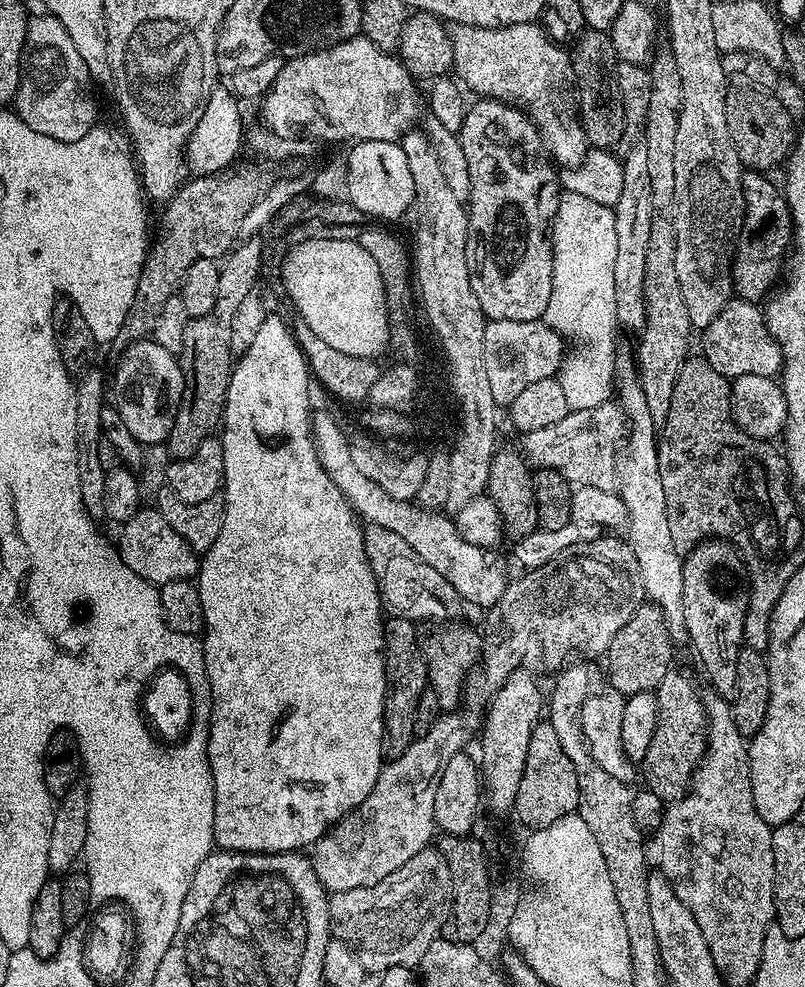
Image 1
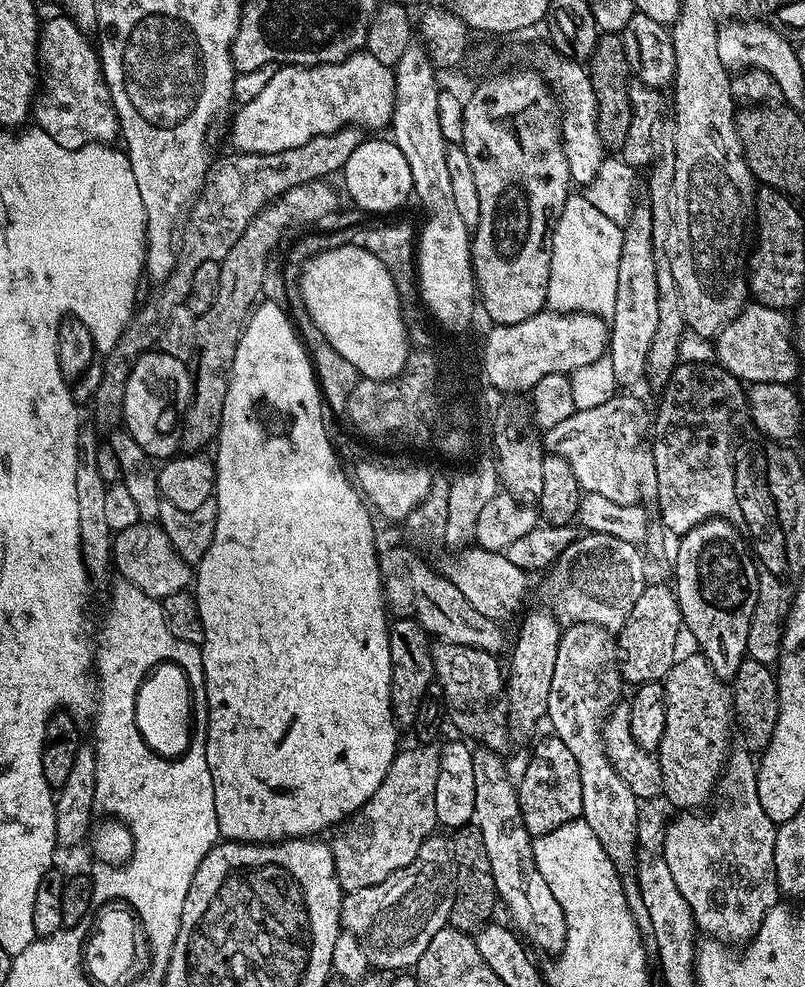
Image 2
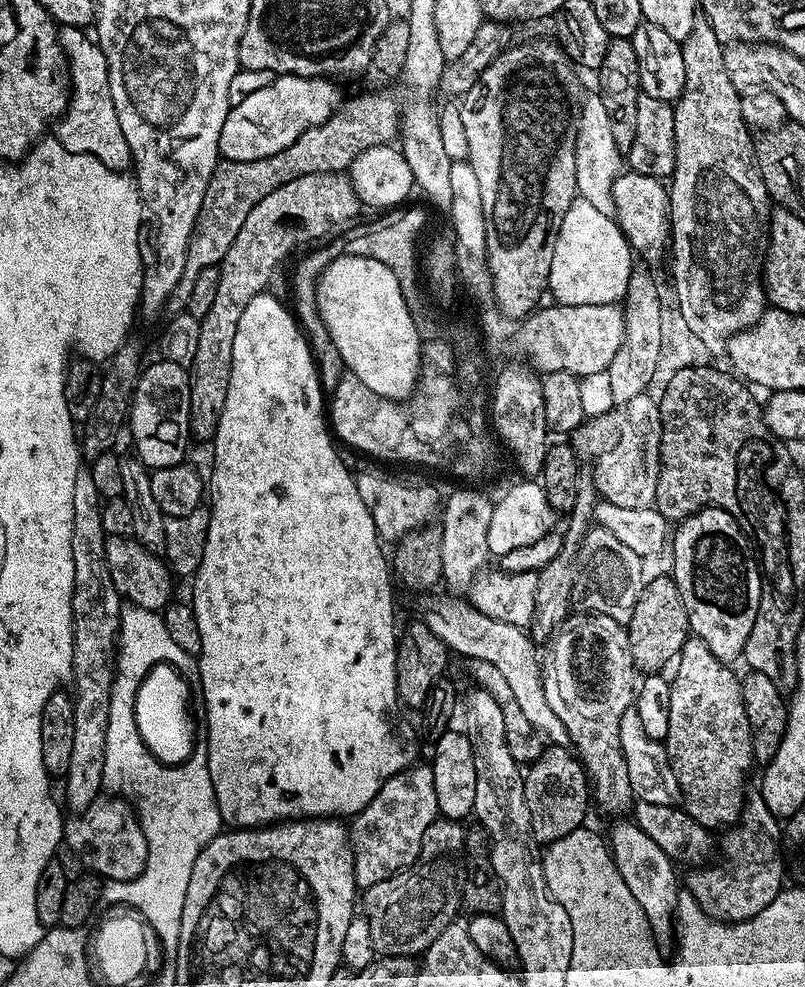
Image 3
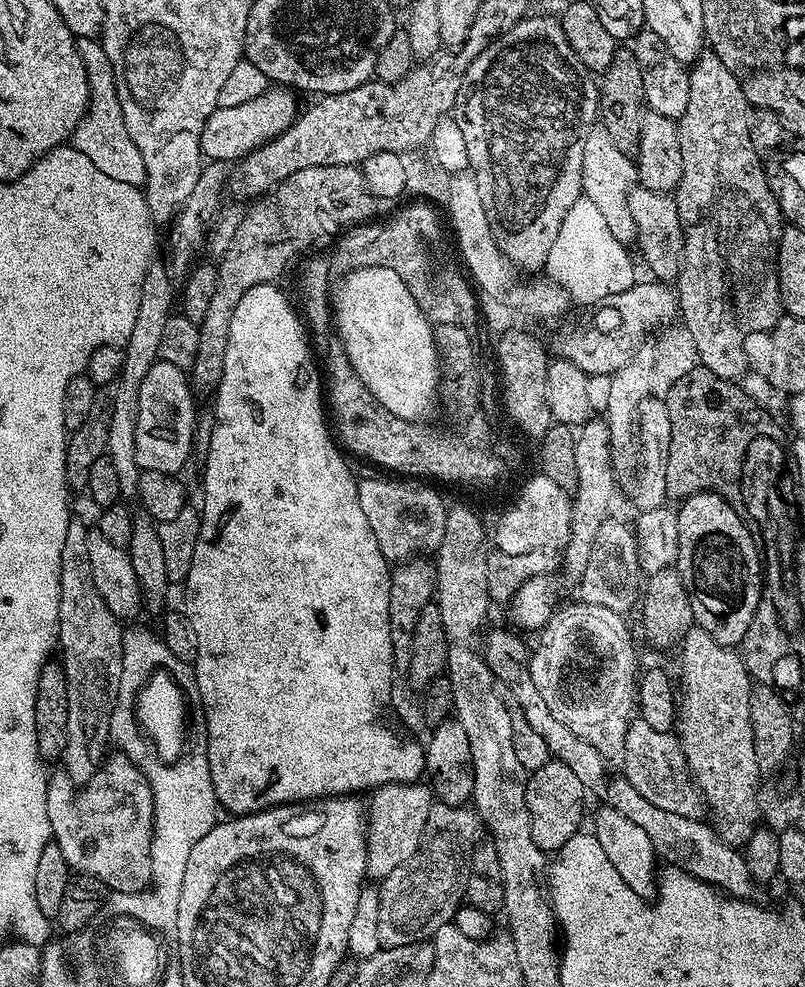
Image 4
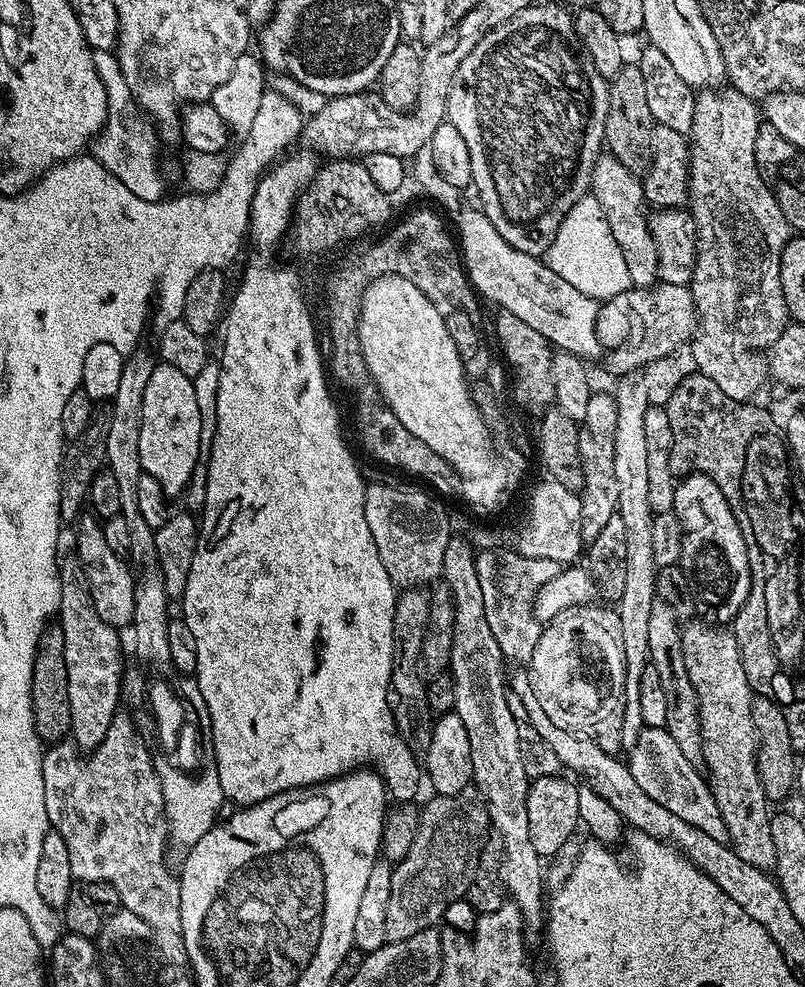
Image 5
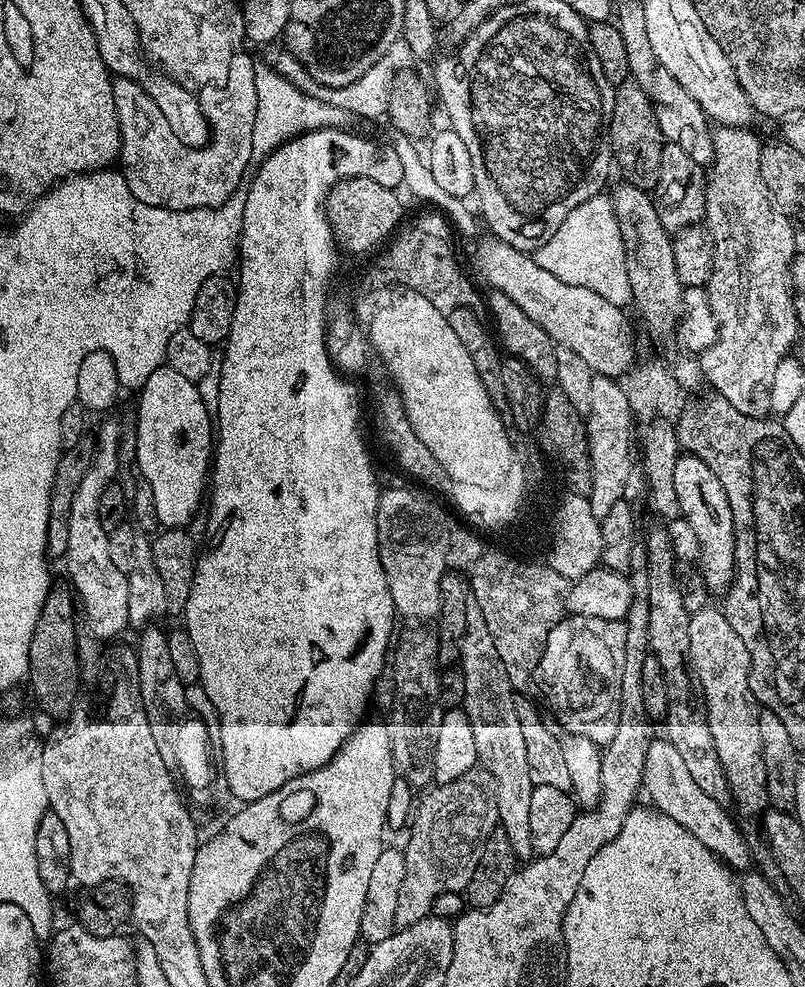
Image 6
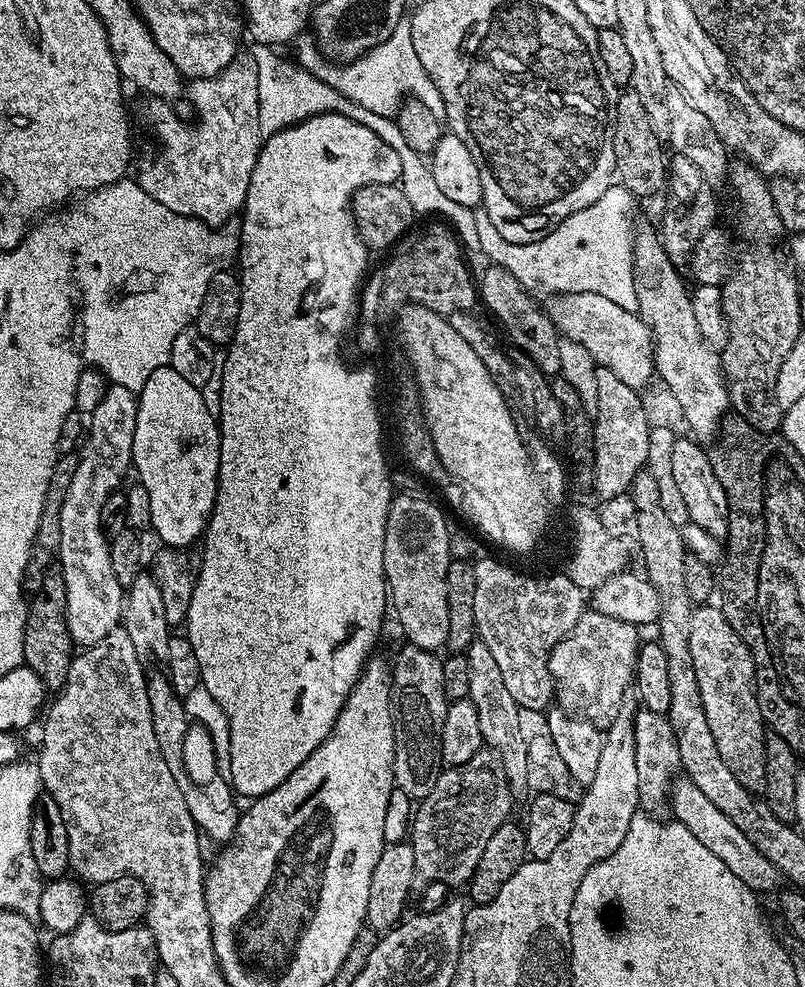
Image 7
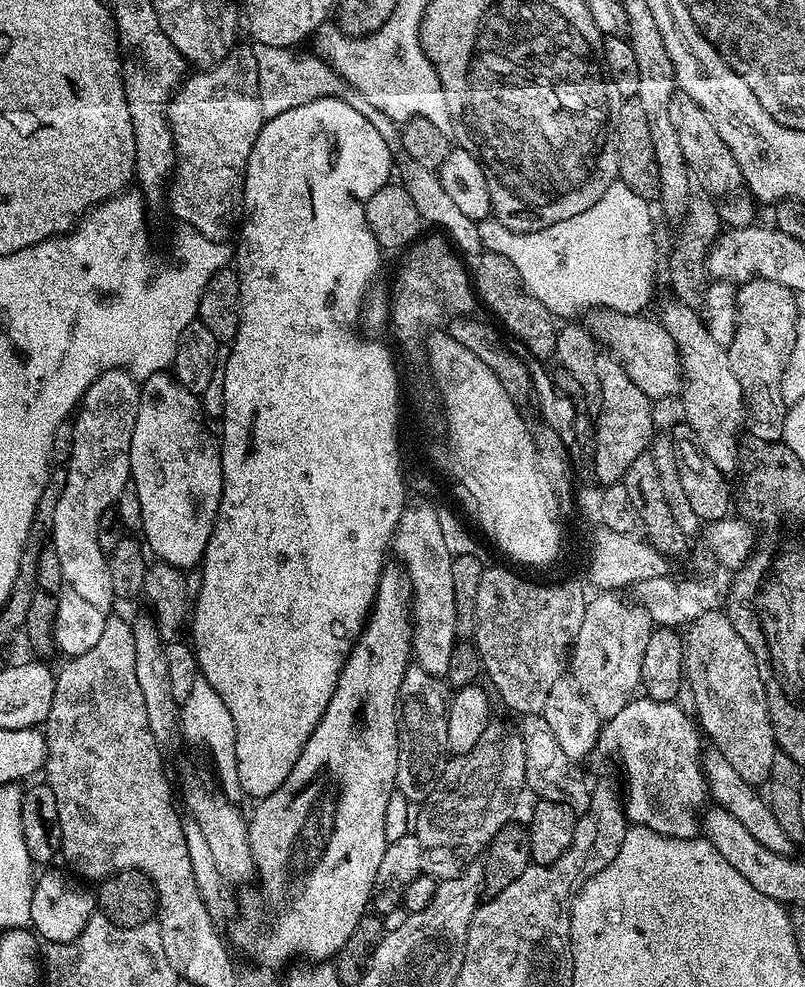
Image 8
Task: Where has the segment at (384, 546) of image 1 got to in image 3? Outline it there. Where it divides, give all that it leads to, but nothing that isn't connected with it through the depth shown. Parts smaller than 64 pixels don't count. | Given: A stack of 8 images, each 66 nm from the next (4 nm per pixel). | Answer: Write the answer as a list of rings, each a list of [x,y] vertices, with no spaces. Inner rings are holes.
[[[428,594],[421,599],[425,599],[420,604],[421,610],[424,611],[422,619],[426,626],[430,626],[430,630],[434,630],[434,634],[438,634],[438,638],[442,638],[449,653],[456,655],[457,652],[468,660],[490,662],[490,666],[495,666],[501,672],[502,678],[506,678],[510,690],[514,690],[514,698],[518,698],[518,706],[522,706],[522,714],[526,714],[530,726],[536,729],[549,745],[567,745],[569,739],[566,726],[562,726],[558,714],[550,710],[550,702],[546,702],[542,666],[538,656],[536,660],[536,646],[529,633],[518,626],[510,626],[510,622],[498,622],[498,618],[482,614],[463,599],[432,595],[436,594]]]

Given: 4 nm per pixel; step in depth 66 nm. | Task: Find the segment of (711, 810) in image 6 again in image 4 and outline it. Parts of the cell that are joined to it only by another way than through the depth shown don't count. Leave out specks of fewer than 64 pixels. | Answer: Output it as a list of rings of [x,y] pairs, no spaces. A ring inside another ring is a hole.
[[[633,719],[626,730],[622,775],[628,779],[630,786],[634,786],[634,790],[638,790],[638,794],[642,794],[642,798],[654,802],[654,806],[661,810],[682,814],[682,818],[705,819],[704,798],[688,771],[684,751],[680,749],[680,741],[672,732],[654,730],[645,720]]]

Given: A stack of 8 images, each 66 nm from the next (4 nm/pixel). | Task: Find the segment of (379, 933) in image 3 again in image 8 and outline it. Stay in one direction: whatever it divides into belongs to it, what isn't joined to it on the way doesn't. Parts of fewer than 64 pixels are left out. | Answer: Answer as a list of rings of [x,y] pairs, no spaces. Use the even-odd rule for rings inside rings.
[[[490,722],[486,730],[482,730],[482,738],[478,738],[474,750],[466,750],[466,754],[449,759],[432,792],[419,805],[420,813],[417,816],[415,813],[414,835],[424,848],[422,866],[424,872],[436,877],[437,881],[448,880],[468,867],[487,849],[494,834],[498,834],[502,826],[513,823],[516,799],[519,798],[520,791],[525,791],[526,750],[522,746],[520,733],[513,725],[511,728],[508,724],[496,723]]]

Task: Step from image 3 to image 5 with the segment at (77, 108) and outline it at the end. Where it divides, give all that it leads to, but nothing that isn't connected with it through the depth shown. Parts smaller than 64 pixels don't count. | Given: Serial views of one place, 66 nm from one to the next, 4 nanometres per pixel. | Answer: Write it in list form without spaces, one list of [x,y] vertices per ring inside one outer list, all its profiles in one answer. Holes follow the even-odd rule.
[[[93,51],[94,70],[98,70],[98,78],[102,78],[102,86],[106,88],[108,117],[95,140],[90,145],[91,155],[101,166],[130,194],[138,194],[146,202],[160,202],[165,199],[164,176],[160,173],[160,160],[156,157],[156,148],[148,137],[149,121],[142,115],[142,109],[137,104],[130,86],[126,86],[126,74],[122,74],[122,66],[118,62],[115,51]],[[141,116],[141,117],[140,117]],[[144,120],[145,121],[144,121]],[[148,123],[148,124],[147,124]]]

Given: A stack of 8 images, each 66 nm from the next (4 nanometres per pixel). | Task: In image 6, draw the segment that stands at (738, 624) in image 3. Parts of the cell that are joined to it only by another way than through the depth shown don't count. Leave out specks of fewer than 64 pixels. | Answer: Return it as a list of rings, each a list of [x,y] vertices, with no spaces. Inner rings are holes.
[[[682,454],[674,466],[674,491],[678,493],[681,517],[690,522],[690,530],[694,530],[694,535],[698,538],[698,567],[705,586],[712,592],[727,593],[738,576],[738,553],[734,518],[726,490],[722,490],[722,482],[718,482],[714,470],[710,470],[710,466],[702,462],[702,458]]]

